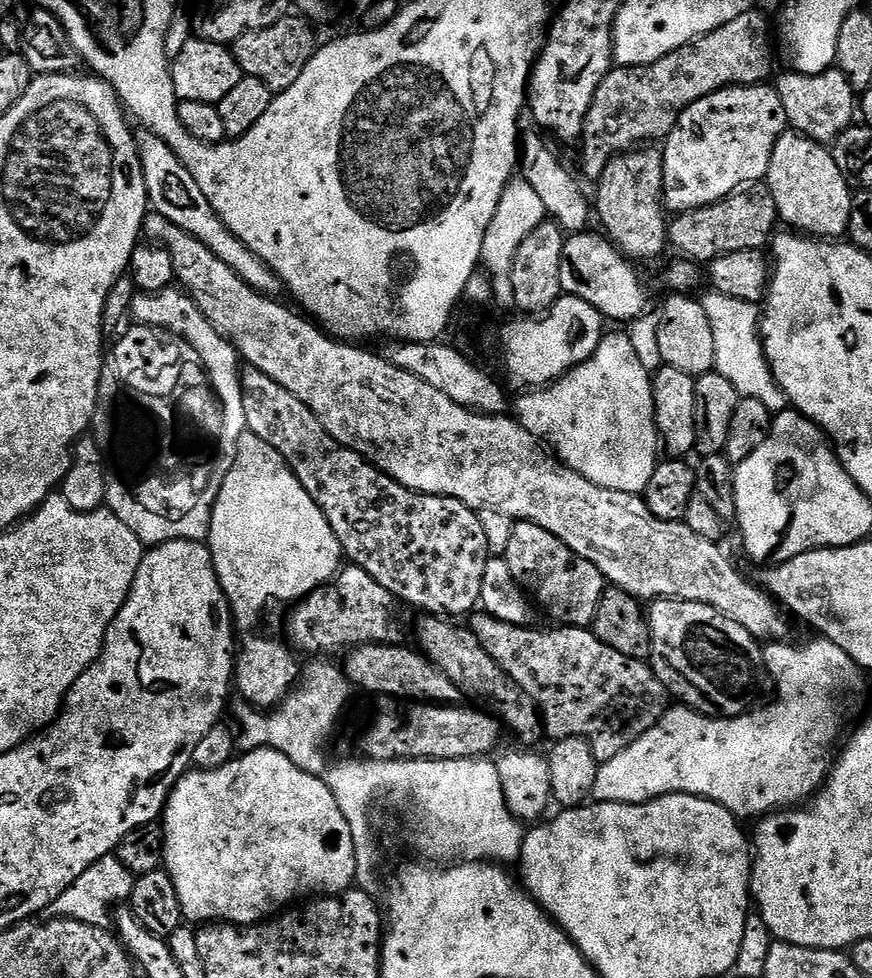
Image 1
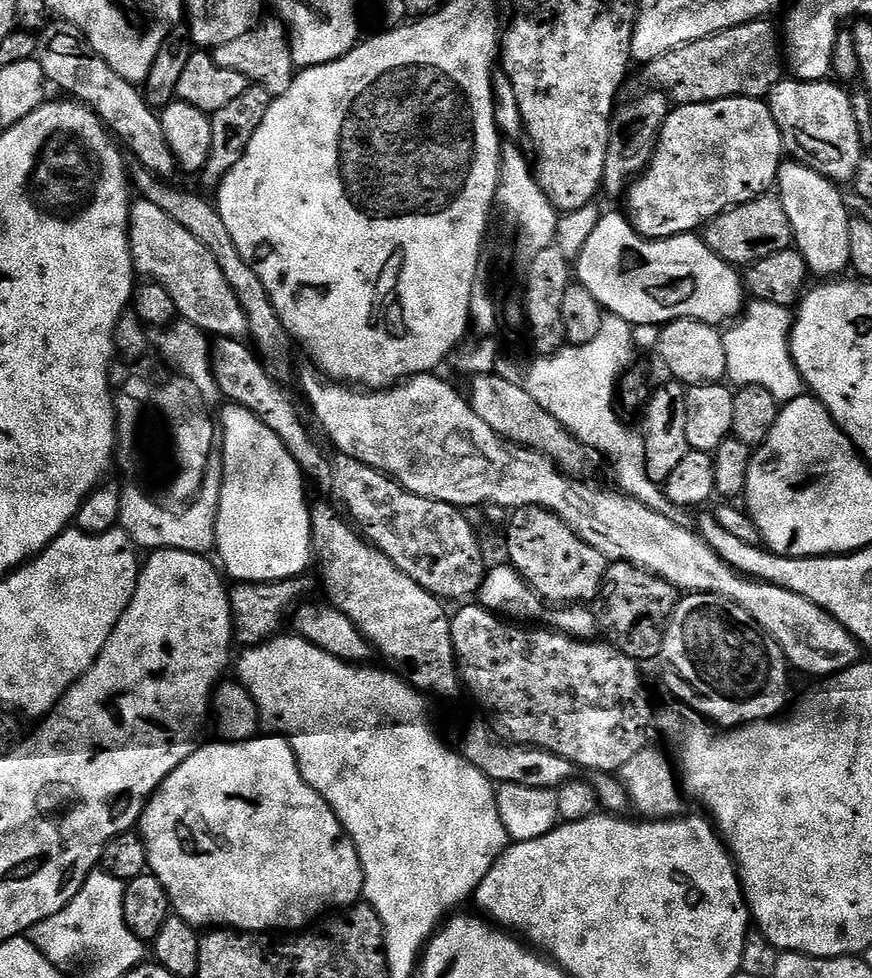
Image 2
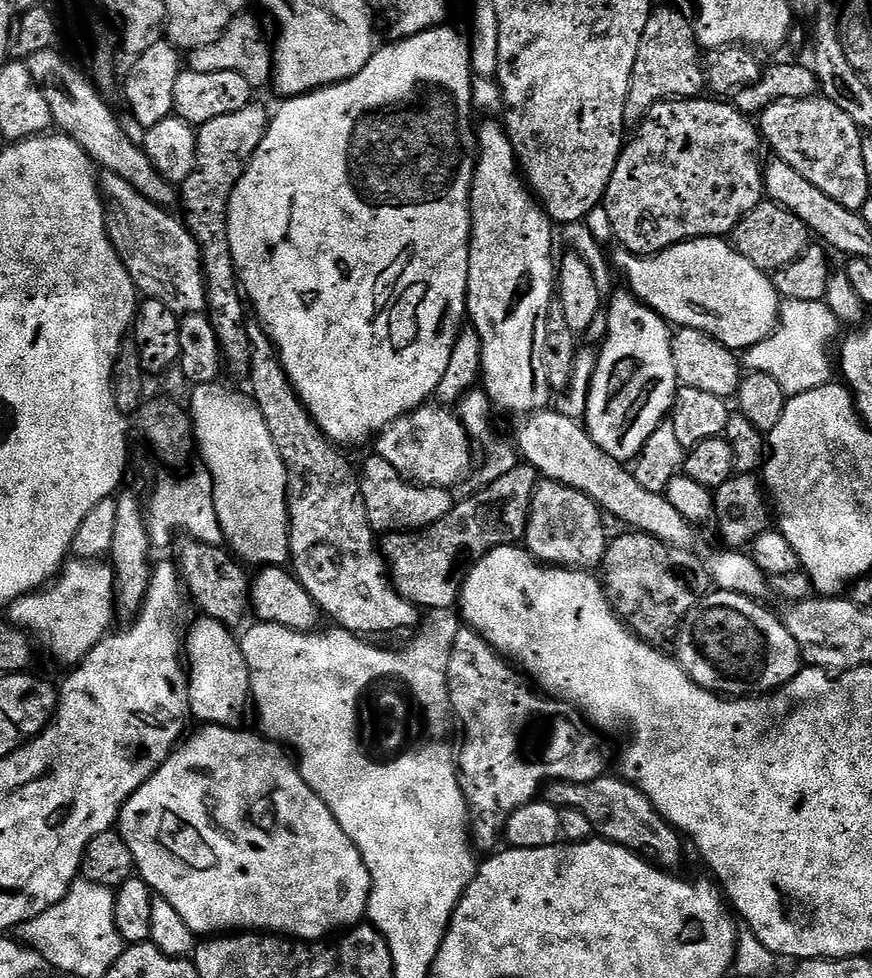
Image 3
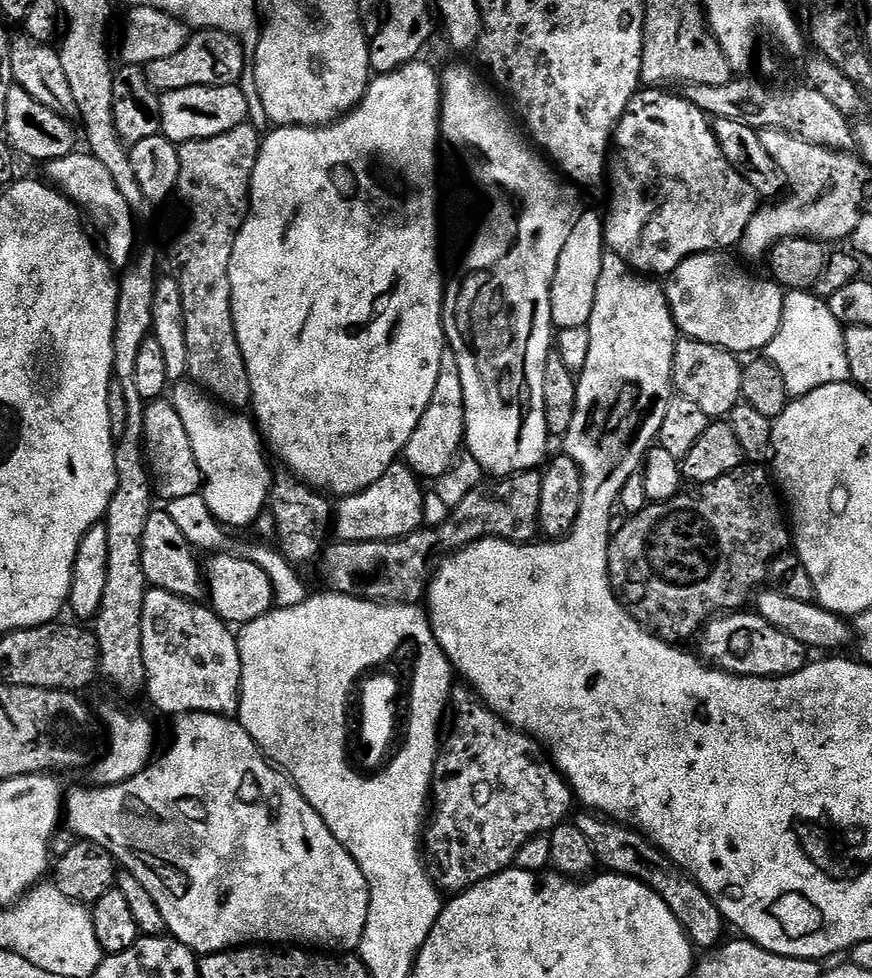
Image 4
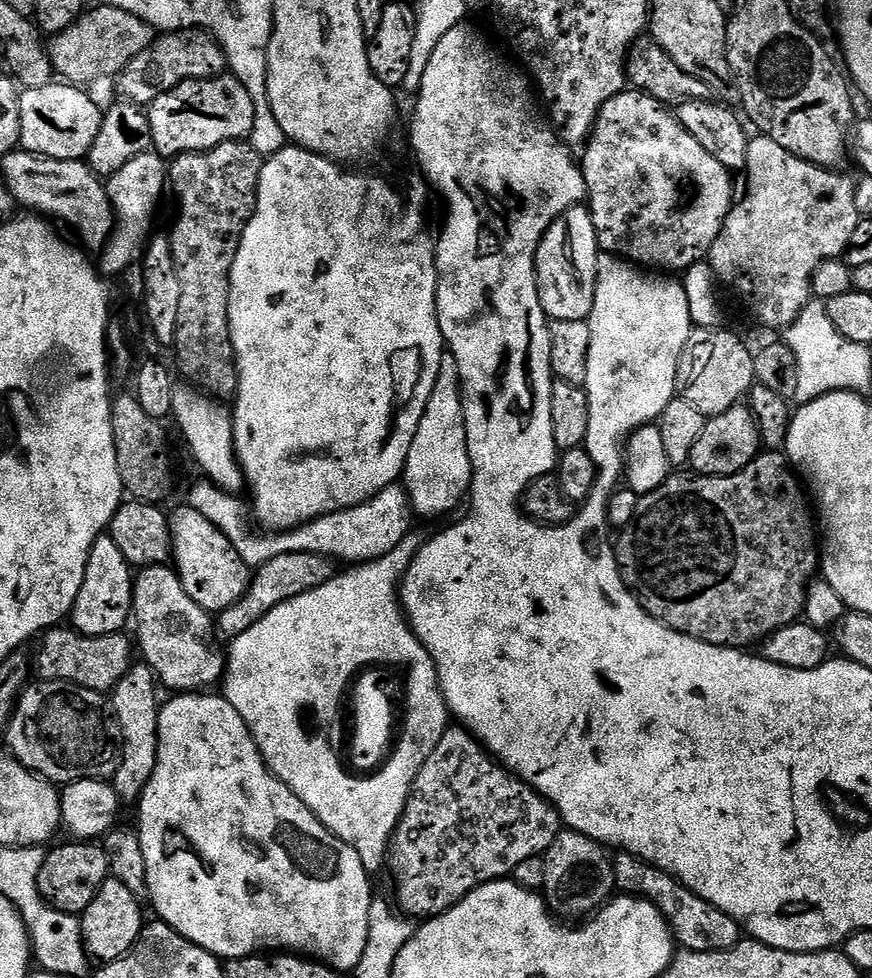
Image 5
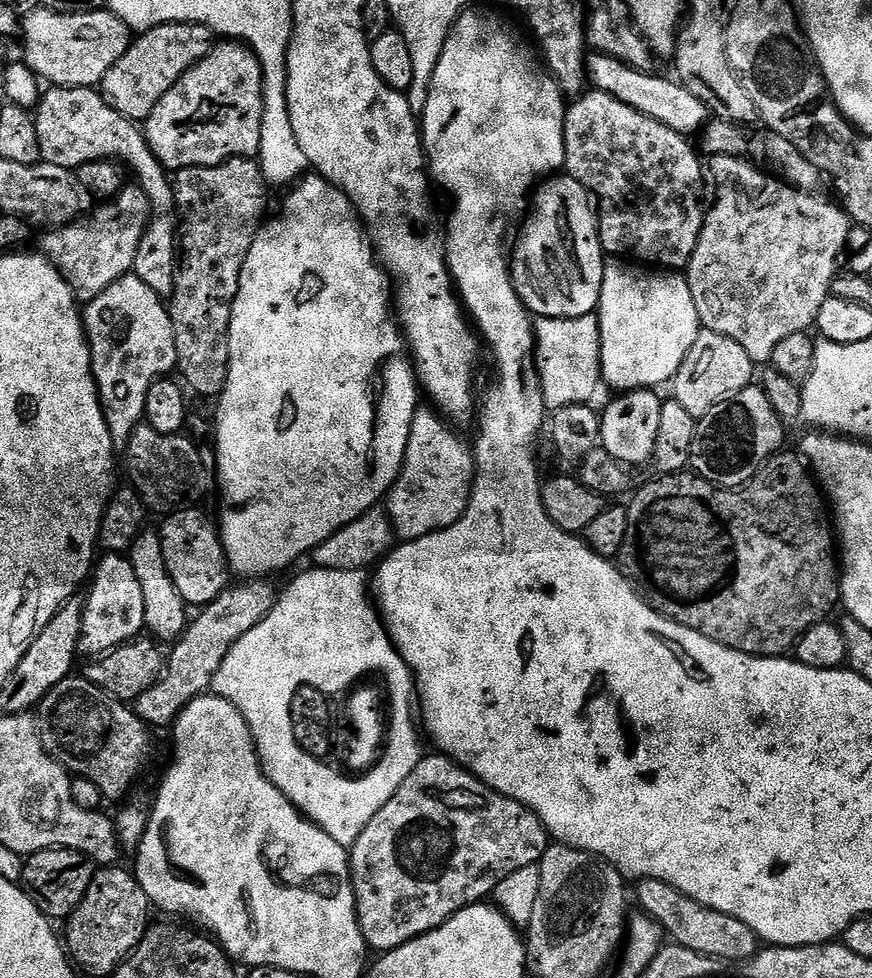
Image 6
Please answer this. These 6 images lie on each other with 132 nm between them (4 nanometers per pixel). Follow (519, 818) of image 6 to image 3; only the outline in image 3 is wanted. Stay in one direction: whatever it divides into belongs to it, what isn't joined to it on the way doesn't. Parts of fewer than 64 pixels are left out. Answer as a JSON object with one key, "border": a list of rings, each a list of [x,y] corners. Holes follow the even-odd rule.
{"border":[[[461,627],[460,633],[453,638],[447,673],[452,711],[459,727],[460,724],[464,727],[464,745],[460,744],[458,748],[458,771],[464,801],[468,803],[470,839],[481,853],[491,853],[497,847],[495,844],[501,843],[510,814],[537,799],[553,780],[594,782],[609,771],[608,760],[600,749],[601,737],[589,727],[584,717],[571,704],[549,698],[533,687],[474,629]]]}

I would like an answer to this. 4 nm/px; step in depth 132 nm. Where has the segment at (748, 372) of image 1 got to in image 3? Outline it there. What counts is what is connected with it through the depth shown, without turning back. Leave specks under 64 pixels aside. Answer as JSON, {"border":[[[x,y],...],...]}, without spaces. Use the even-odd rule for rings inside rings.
{"border":[[[784,300],[780,306],[780,319],[771,334],[757,339],[756,345],[747,349],[742,364],[748,372],[765,372],[782,386],[785,397],[806,394],[829,383],[834,376],[834,356],[828,351],[836,336],[838,321],[823,300],[798,302]],[[833,372],[833,376],[832,376]]]}

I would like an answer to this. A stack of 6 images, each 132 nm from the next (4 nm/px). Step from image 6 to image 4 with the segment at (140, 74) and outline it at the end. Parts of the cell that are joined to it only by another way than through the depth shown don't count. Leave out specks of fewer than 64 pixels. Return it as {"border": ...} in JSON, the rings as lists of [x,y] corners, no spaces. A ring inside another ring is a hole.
{"border":[[[217,27],[196,30],[189,35],[182,50],[147,65],[148,81],[161,93],[202,84],[236,84],[244,72],[244,51],[245,45],[230,32]]]}

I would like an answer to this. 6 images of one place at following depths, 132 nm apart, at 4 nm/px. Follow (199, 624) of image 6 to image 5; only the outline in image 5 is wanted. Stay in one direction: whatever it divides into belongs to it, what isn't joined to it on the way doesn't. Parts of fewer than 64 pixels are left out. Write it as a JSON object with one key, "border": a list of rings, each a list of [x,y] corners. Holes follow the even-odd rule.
{"border":[[[278,554],[278,558],[270,558],[270,562],[255,569],[254,575],[249,579],[246,594],[238,602],[231,604],[228,609],[218,616],[218,632],[227,638],[235,638],[246,634],[254,622],[258,622],[270,610],[274,610],[282,602],[290,598],[298,598],[298,594],[306,594],[336,575],[337,565],[325,556],[318,554]]]}

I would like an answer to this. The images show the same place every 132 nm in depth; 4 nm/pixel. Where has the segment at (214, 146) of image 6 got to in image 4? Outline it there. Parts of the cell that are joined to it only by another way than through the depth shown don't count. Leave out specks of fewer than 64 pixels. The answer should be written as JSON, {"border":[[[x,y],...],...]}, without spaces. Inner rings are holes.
{"border":[[[202,84],[165,92],[160,97],[160,131],[178,146],[225,133],[249,119],[248,97],[249,93],[236,84]]]}

